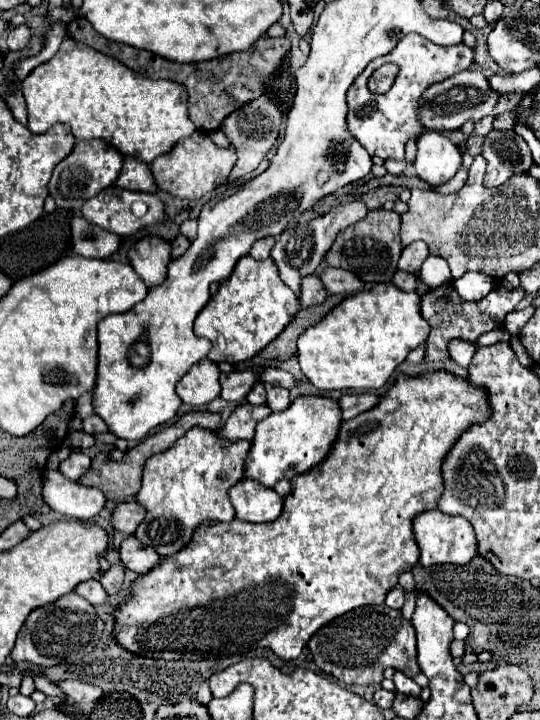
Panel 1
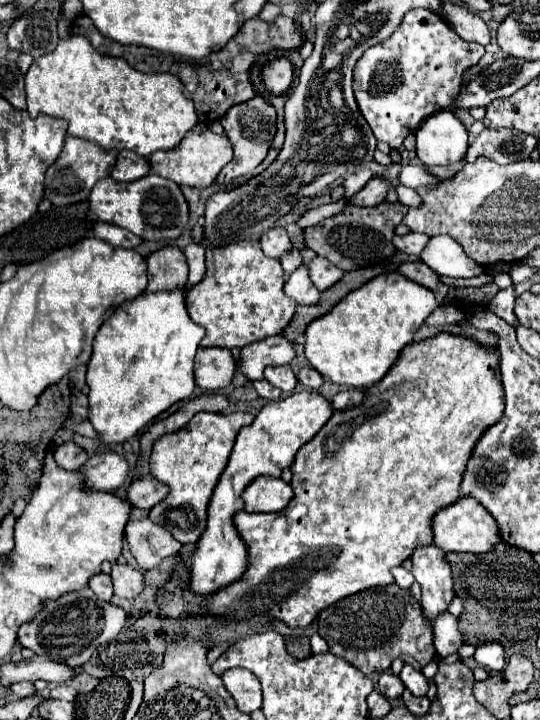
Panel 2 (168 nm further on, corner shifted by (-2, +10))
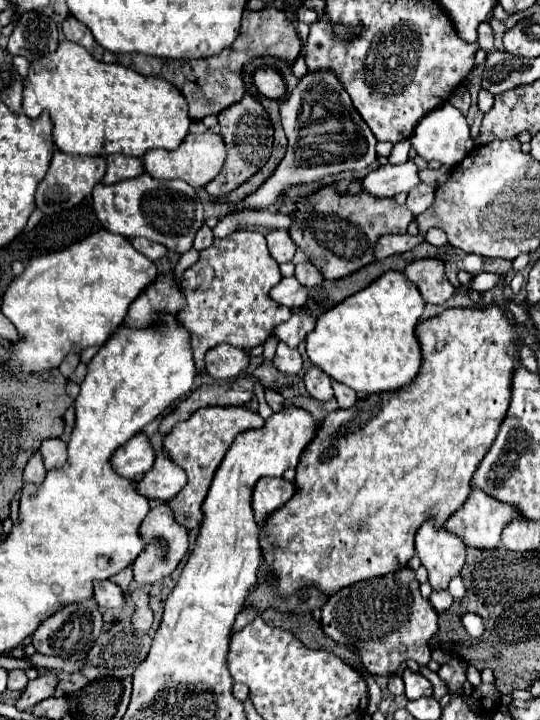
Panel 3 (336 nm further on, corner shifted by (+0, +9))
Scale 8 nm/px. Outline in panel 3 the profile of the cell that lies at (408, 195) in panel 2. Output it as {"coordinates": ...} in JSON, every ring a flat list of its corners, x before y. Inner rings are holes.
{"coordinates":[[420,183,418,187,414,187,410,193,408,193,408,209,412,211,412,215,420,215,424,213,432,203,434,203,434,193,436,189,432,185,426,185,426,183]]}

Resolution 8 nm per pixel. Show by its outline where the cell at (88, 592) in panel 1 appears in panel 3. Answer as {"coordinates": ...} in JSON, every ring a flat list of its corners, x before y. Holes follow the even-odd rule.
{"coordinates":[[94,581,94,599,100,607,122,607,124,591,112,581]]}

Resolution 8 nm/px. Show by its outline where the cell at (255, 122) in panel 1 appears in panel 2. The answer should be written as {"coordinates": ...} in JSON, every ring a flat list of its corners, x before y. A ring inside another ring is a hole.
{"coordinates":[[254,96,248,102,232,106,228,114,224,114,220,124,224,126,224,132,234,146,234,160,218,176,218,182,228,182,228,180,234,180,252,172,266,158,266,152,276,132,276,110,262,96]]}

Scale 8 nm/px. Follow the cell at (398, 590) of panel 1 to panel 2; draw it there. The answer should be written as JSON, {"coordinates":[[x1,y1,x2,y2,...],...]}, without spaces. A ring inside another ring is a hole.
{"coordinates":[[402,566,394,568,394,570,392,570,392,576,394,576,394,580,396,580,396,584,398,584,400,588,410,588,412,582,414,582,414,576,412,576,408,570,404,570]]}

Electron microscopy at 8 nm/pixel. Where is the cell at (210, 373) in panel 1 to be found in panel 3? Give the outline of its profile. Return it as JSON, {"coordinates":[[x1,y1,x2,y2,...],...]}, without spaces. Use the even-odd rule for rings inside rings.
{"coordinates":[[218,345,206,353,206,371,220,381,236,379,248,367,248,353,238,347]]}

